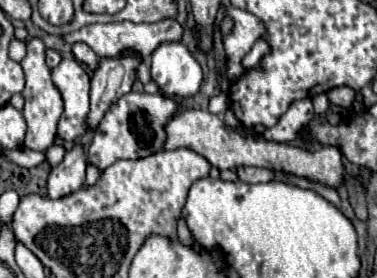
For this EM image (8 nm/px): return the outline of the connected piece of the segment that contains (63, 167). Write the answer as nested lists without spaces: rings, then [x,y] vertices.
[[[74,145],[74,149],[66,151],[64,161],[50,171],[48,183],[46,183],[48,197],[60,199],[74,191],[80,191],[84,185],[84,173],[86,173],[84,151],[80,145]]]

